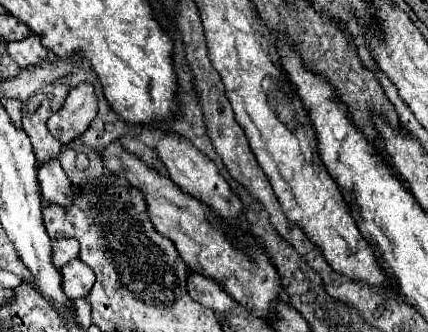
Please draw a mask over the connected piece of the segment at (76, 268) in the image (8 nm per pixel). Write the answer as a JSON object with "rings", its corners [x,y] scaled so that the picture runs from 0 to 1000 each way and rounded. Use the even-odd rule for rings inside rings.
{"rings":[[[173,780],[164,792],[154,792],[145,810],[145,864],[150,883],[164,901],[182,901],[182,895],[201,895],[220,858],[220,822],[215,810],[192,792],[187,780]]]}

